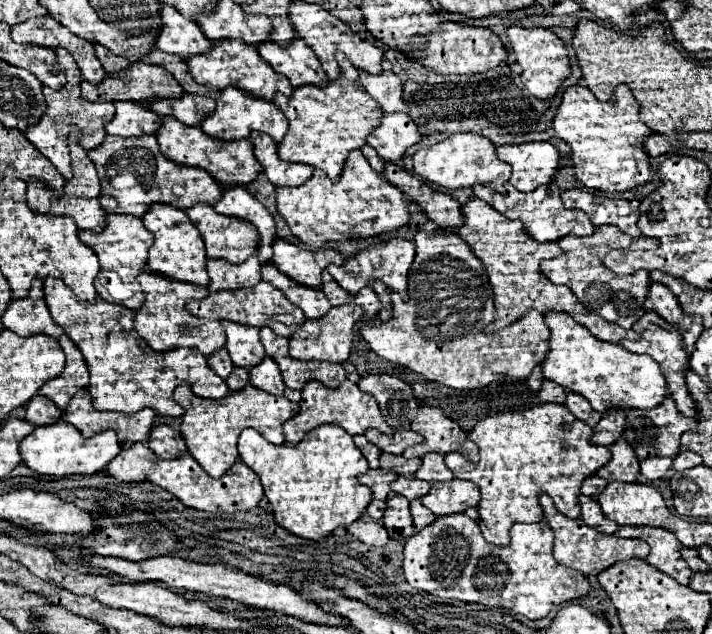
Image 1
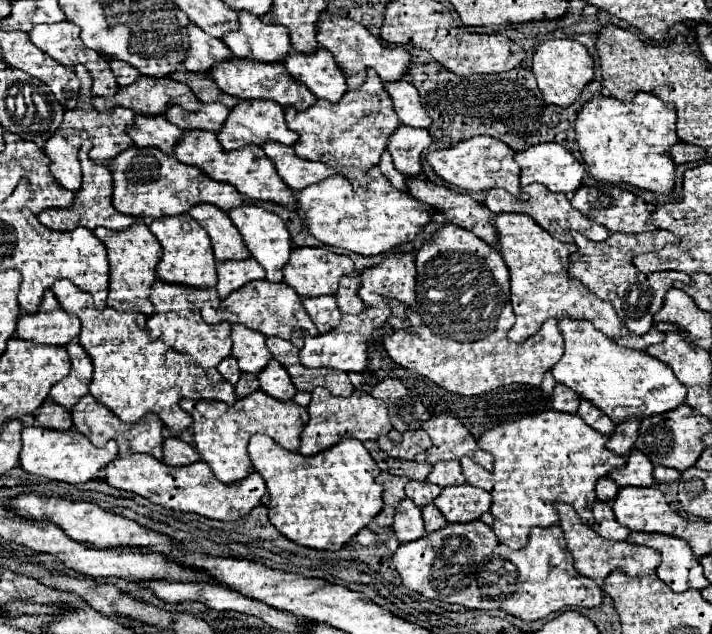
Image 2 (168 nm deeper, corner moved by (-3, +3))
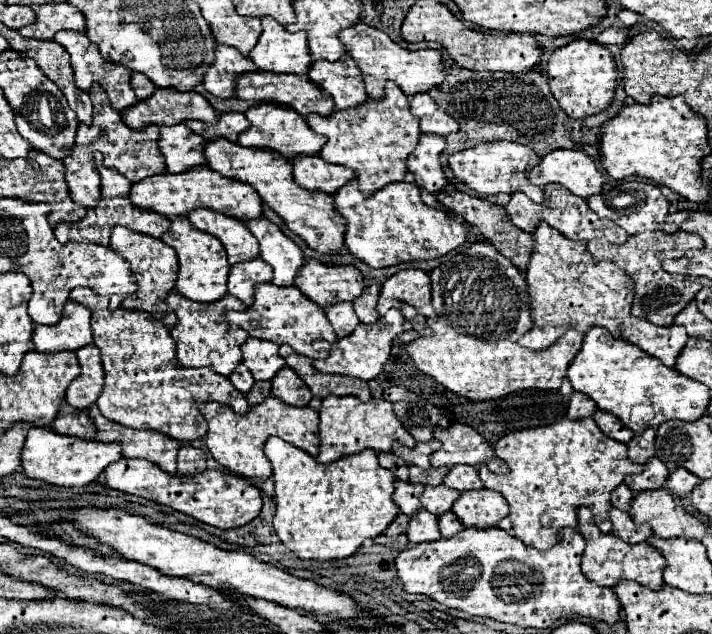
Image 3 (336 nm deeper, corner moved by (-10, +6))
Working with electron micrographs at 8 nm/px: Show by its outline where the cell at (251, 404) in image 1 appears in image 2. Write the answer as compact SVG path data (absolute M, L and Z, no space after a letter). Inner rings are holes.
M253 391L251 395L237 399L233 405L223 401L191 401L181 399L181 409L193 417L193 441L201 459L211 467L213 475L223 483L233 483L249 475L251 461L247 461L247 441L253 433L265 433L275 443L283 445L287 451L299 449L301 427L309 421L307 407L295 401L279 401L263 391Z

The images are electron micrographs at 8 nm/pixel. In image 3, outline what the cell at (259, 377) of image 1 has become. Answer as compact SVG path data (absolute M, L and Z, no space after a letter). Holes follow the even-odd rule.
M284 366L272 380L272 394L282 400L288 406L296 406L296 408L304 408L308 406L308 402L312 400L312 392L310 388L304 384L302 378L296 376L296 372L292 372L292 368Z

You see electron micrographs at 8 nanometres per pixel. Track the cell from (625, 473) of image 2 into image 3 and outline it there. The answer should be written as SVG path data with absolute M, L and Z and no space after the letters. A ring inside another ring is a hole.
M652 458L644 466L644 472L642 474L626 476L624 484L630 490L636 490L636 492L642 492L642 490L658 490L658 488L664 486L664 482L668 480L668 476L670 476L670 470L666 468L666 464L662 464L658 458Z

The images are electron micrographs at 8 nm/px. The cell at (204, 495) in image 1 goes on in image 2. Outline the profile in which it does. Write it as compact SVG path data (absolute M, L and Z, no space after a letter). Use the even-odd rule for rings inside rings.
M135 453L129 457L113 459L113 463L105 467L105 481L117 489L125 489L141 497L147 497L149 501L159 503L167 509L199 513L203 517L219 521L235 521L245 517L253 507L261 503L263 495L267 493L265 479L257 471L251 471L241 481L225 485L219 479L215 479L205 461L197 461L183 467L169 467L167 463L147 453Z

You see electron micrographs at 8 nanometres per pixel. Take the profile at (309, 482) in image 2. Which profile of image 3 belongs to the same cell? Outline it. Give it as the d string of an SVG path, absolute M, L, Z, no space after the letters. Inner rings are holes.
M270 438L264 454L274 470L274 530L282 544L302 560L338 560L352 556L368 538L384 534L388 524L400 514L394 504L394 476L378 464L376 452L346 456L336 464L318 464L310 454L280 440Z

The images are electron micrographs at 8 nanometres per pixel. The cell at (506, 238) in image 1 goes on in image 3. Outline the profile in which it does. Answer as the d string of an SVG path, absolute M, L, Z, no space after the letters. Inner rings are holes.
M540 224L534 232L534 254L526 274L528 292L532 300L534 328L520 338L520 346L544 350L564 336L568 328L586 332L592 326L606 328L614 338L630 340L646 354L662 360L664 366L674 368L678 354L688 342L688 334L680 326L654 326L648 320L632 316L634 282L630 276L610 260L596 262L586 250L586 242L564 238L548 224Z

